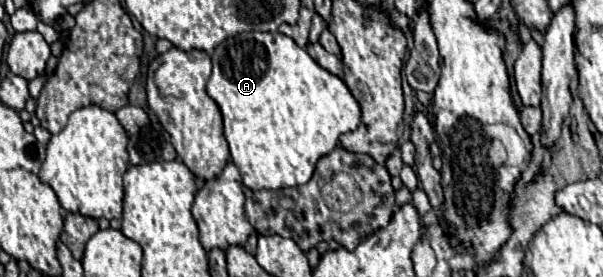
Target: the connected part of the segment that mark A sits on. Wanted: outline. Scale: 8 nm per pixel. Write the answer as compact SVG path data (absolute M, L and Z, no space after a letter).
M238 33L222 41L212 53L212 75L208 95L218 103L224 117L224 135L230 145L230 159L238 165L244 185L252 191L298 187L310 181L316 161L338 145L342 133L360 125L360 105L346 83L322 69L306 49L282 33Z

